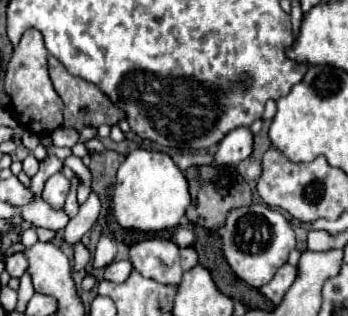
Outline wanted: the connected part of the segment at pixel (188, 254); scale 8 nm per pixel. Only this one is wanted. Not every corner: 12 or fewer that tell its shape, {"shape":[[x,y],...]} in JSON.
{"shape":[[193,246],[181,248],[181,268],[191,270],[197,264]]}

